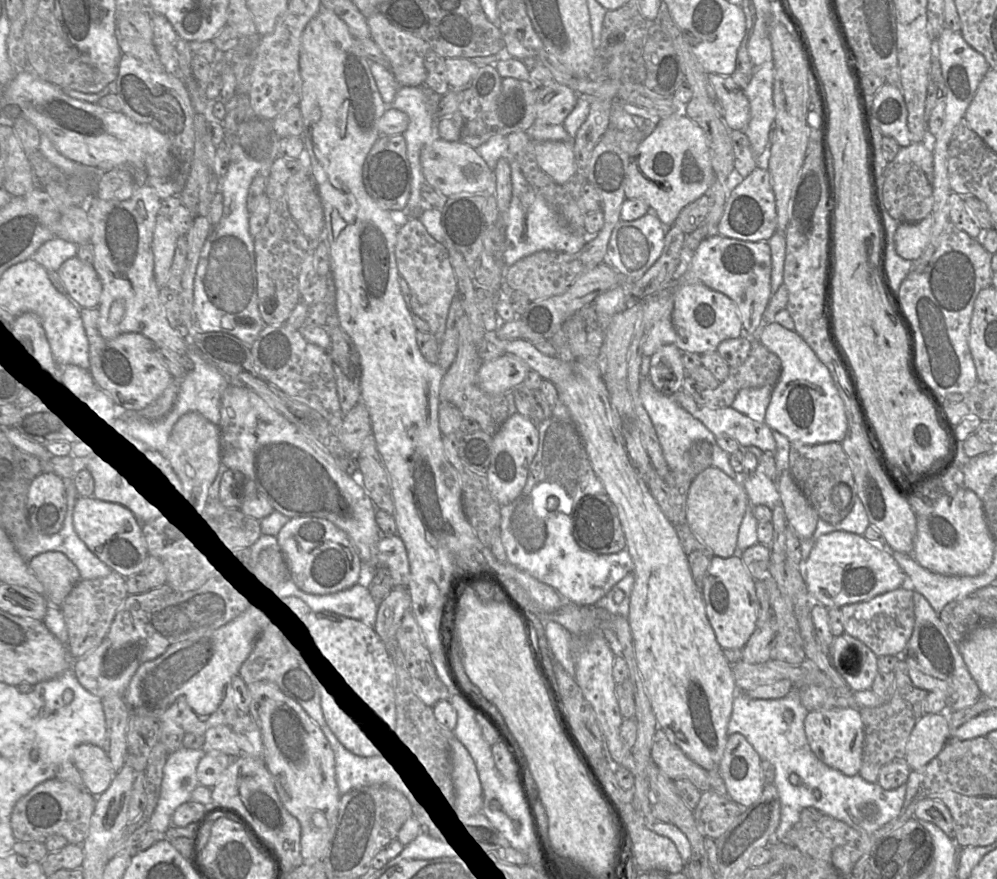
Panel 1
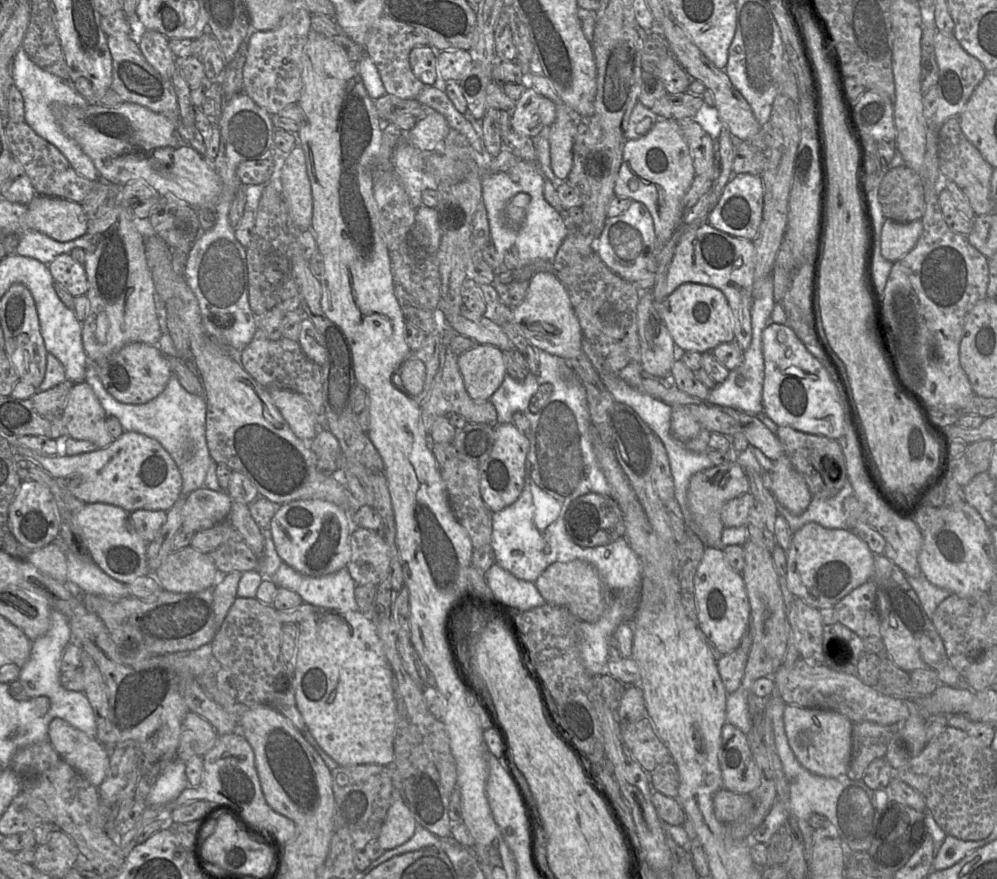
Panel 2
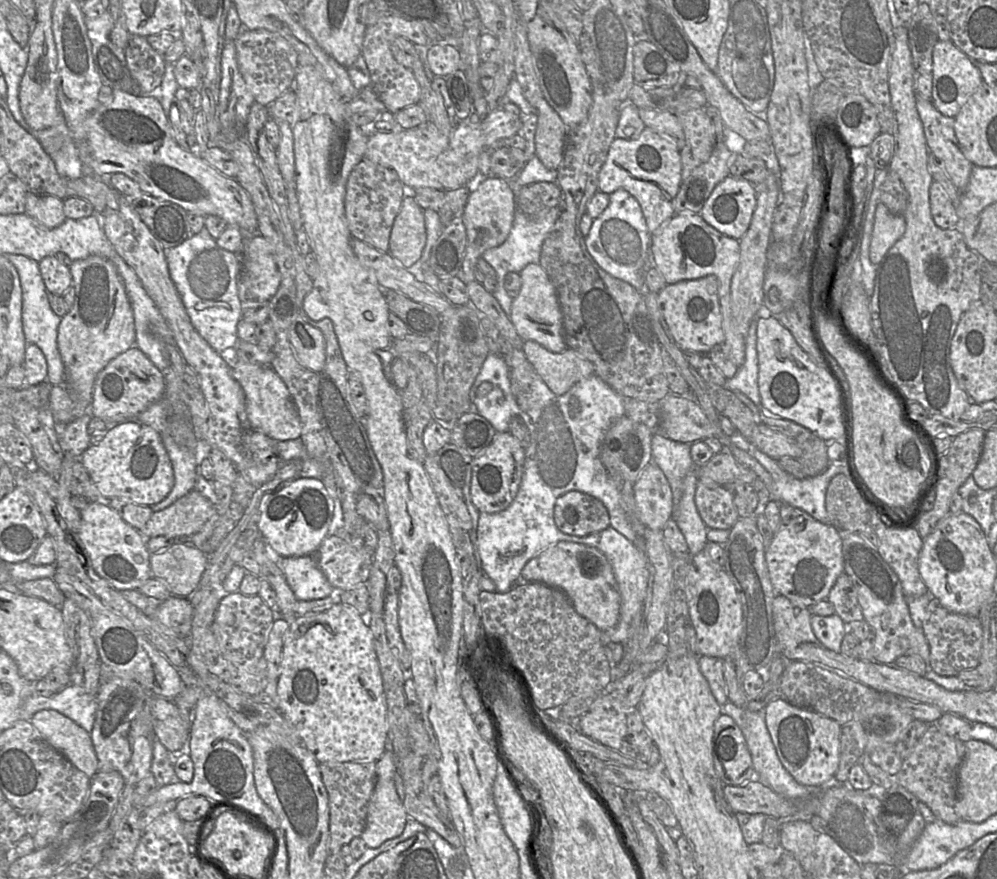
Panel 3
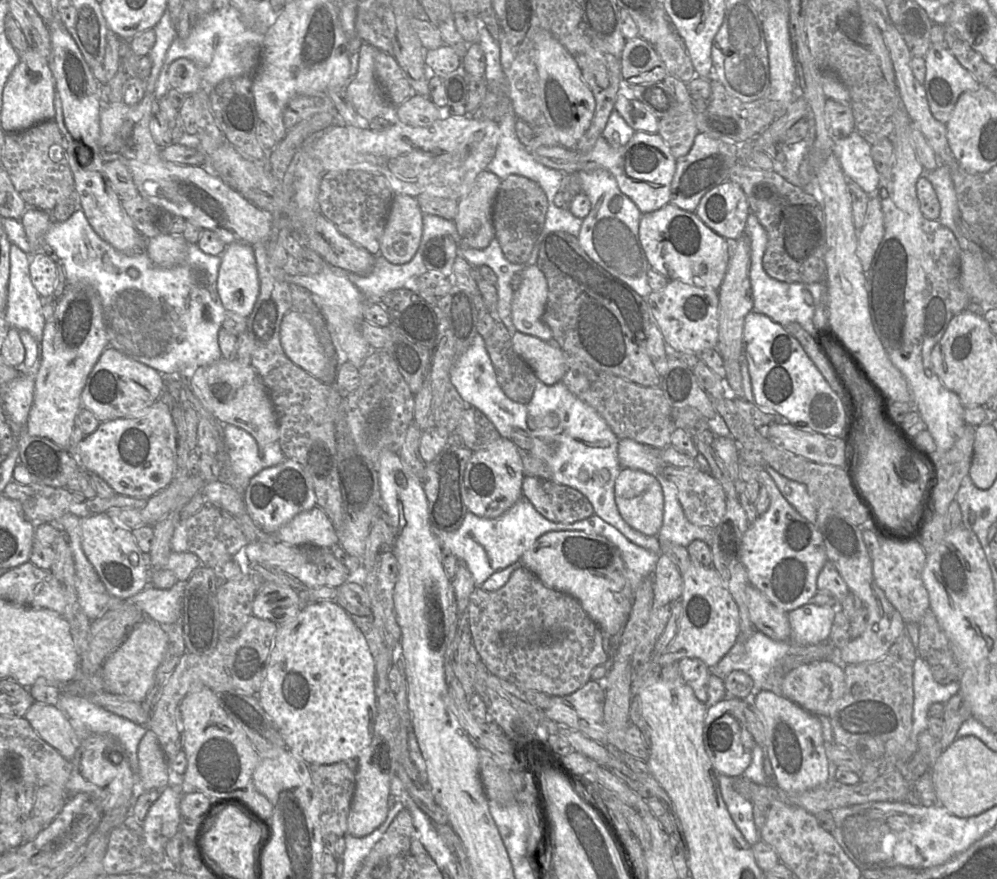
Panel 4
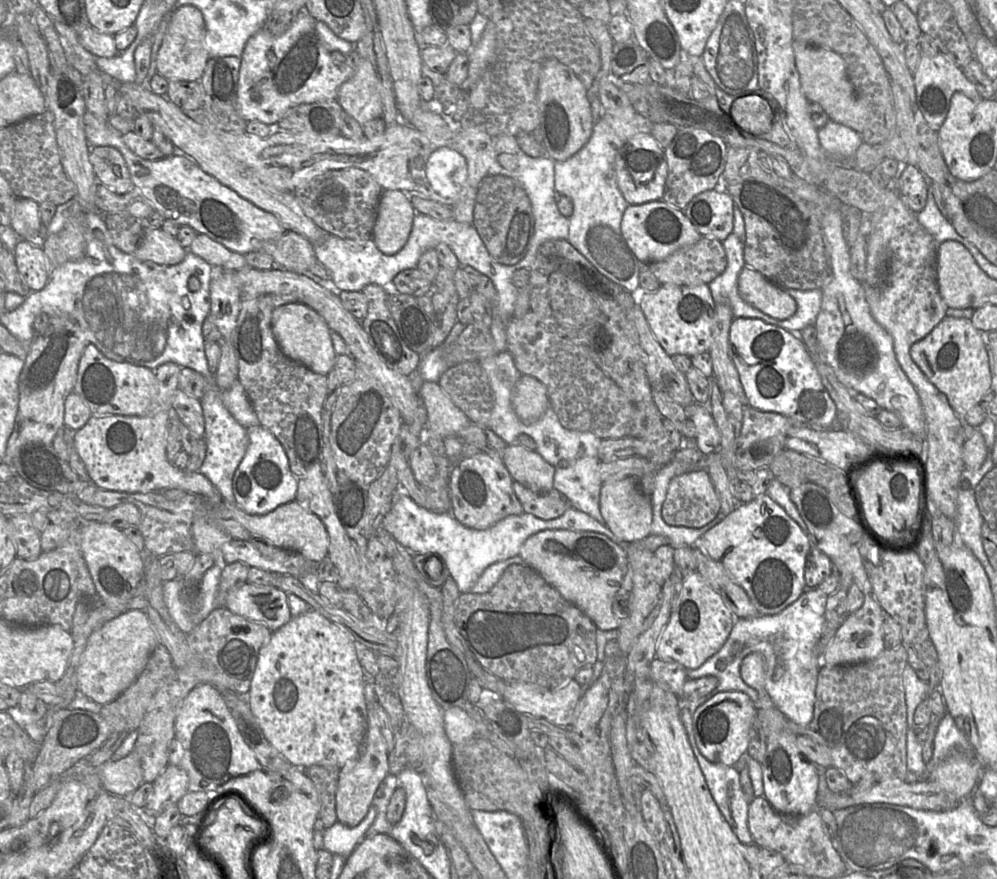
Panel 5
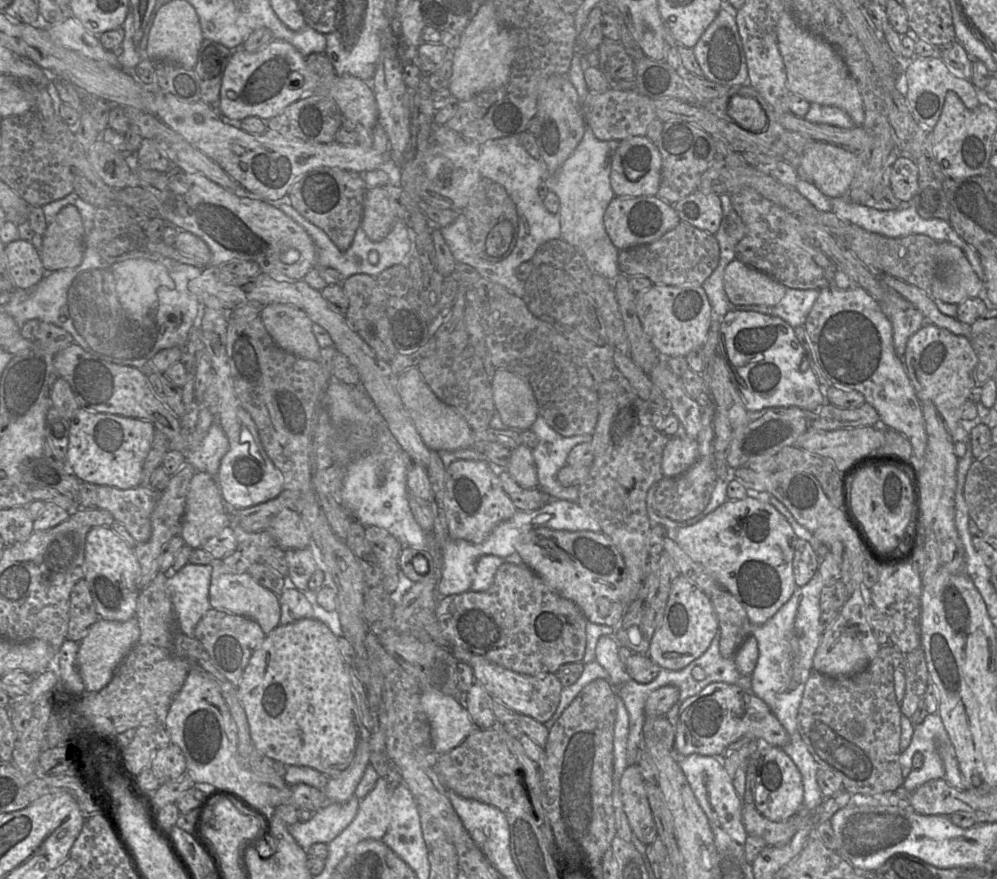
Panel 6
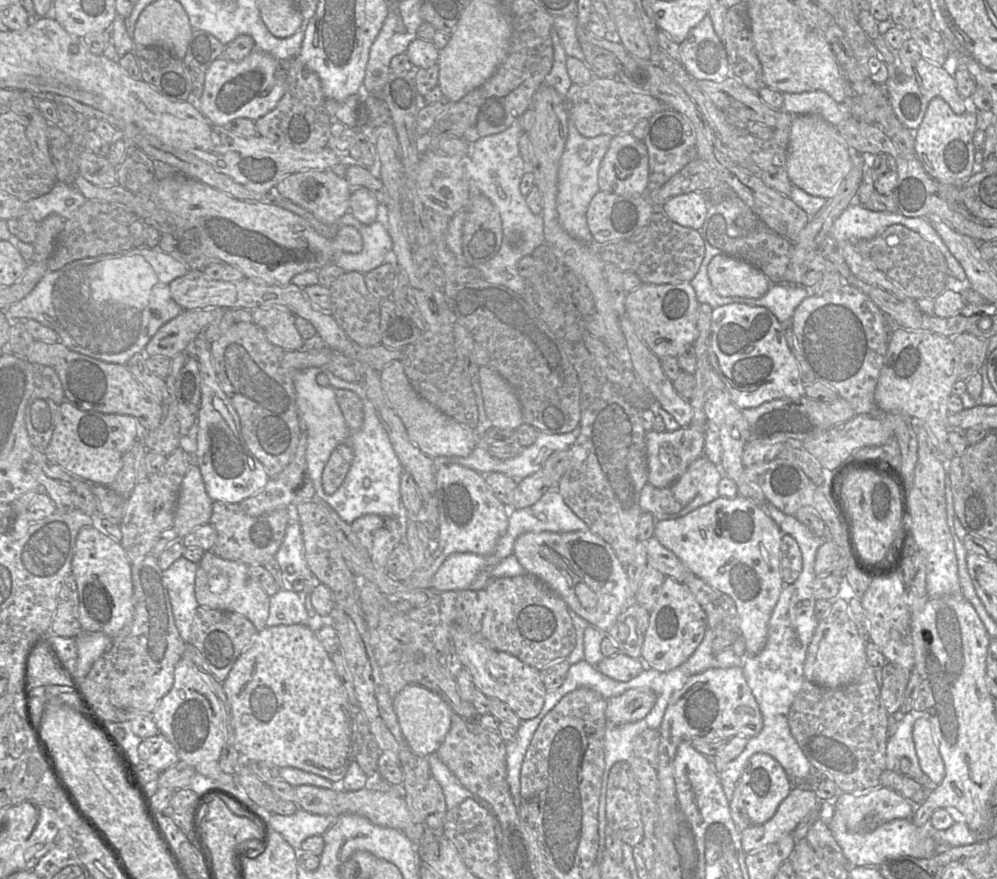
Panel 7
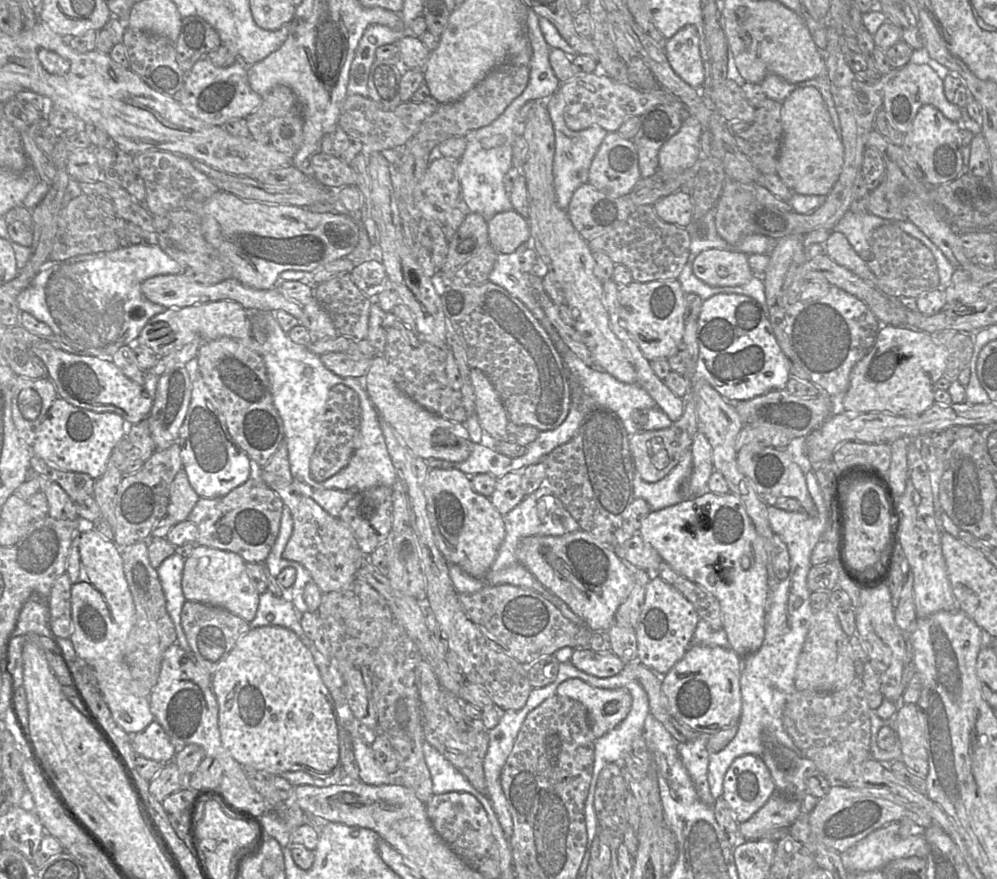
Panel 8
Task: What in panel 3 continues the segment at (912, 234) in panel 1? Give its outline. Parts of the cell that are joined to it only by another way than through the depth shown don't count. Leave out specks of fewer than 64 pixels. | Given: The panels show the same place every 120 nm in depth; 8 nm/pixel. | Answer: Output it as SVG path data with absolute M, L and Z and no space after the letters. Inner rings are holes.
M879 202L870 243L870 260L873 264L878 265L882 261L888 250L903 236L905 229L904 217L891 213Z

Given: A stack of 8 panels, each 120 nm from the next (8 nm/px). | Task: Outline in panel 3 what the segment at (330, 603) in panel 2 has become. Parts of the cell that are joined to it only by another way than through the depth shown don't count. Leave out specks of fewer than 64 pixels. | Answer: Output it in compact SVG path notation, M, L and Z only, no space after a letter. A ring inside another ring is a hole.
M275 551L272 554L272 561L280 567L298 601L322 599L335 592L314 556L282 557Z

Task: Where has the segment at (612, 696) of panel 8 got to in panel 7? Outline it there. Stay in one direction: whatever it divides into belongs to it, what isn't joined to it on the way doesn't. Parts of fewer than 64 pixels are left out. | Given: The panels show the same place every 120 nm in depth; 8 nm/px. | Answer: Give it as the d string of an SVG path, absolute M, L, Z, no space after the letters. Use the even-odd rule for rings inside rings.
M649 688L629 689L607 699L606 719L610 725L641 720L652 710L656 699L656 694Z

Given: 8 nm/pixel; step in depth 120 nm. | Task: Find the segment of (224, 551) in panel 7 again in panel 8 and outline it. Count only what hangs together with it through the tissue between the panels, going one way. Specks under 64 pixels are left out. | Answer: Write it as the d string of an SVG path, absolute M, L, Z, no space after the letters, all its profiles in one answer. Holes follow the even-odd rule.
M252 469L252 477L219 498L200 498L188 520L198 528L196 543L208 548L238 554L246 563L263 563L274 545L285 507L279 495L259 480L259 469Z

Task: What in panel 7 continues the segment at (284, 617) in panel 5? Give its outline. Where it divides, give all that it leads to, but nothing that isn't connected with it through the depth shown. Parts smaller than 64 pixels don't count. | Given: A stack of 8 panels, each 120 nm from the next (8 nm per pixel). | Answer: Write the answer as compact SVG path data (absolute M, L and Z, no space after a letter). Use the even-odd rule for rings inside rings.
M205 551L196 571L195 596L200 606L246 617L257 631L267 627L270 596L250 574L248 566L240 561L225 560L212 551Z

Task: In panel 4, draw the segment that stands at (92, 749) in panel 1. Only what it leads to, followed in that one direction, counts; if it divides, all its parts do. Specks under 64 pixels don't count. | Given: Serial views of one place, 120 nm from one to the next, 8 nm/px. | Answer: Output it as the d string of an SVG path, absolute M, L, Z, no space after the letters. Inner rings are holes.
M34 702L24 718L39 737L67 760L73 760L81 739L69 718L56 706Z

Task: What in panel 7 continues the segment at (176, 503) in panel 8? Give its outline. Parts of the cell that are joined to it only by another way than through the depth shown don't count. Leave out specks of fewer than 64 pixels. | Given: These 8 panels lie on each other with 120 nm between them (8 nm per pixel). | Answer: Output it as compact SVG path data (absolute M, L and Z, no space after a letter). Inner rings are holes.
M192 464L181 483L174 515L174 528L180 538L185 537L199 526L209 524L214 501L209 497L201 472L196 464Z

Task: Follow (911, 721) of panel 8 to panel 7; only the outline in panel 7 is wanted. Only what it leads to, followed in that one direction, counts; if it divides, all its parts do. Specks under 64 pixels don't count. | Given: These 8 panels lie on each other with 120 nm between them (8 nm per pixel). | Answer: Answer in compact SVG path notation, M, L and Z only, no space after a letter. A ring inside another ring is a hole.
M921 717L915 721L912 738L921 770L933 783L940 784L945 775L945 767L927 719Z

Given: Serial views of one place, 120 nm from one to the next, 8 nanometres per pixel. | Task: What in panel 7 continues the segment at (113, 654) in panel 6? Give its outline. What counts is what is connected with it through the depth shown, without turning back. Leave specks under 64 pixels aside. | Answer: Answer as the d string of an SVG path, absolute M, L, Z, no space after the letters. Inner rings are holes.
M83 632L77 639L77 679L83 679L92 665L112 645L113 639L103 632Z

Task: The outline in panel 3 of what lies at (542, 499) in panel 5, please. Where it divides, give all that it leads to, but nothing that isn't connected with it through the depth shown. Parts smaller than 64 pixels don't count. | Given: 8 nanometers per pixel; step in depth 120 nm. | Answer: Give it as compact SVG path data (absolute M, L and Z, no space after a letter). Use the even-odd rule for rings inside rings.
M578 491L567 492L556 500L554 521L561 532L578 537L610 527L609 513L604 504Z

